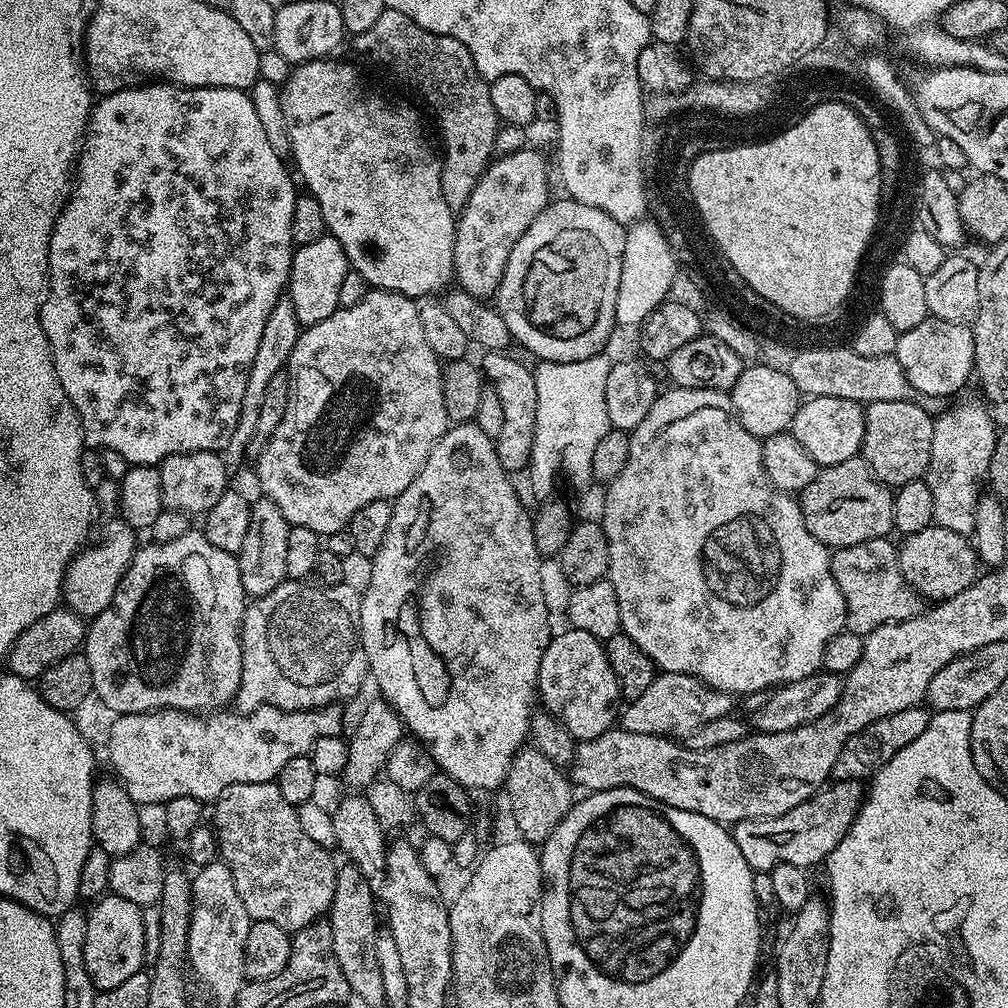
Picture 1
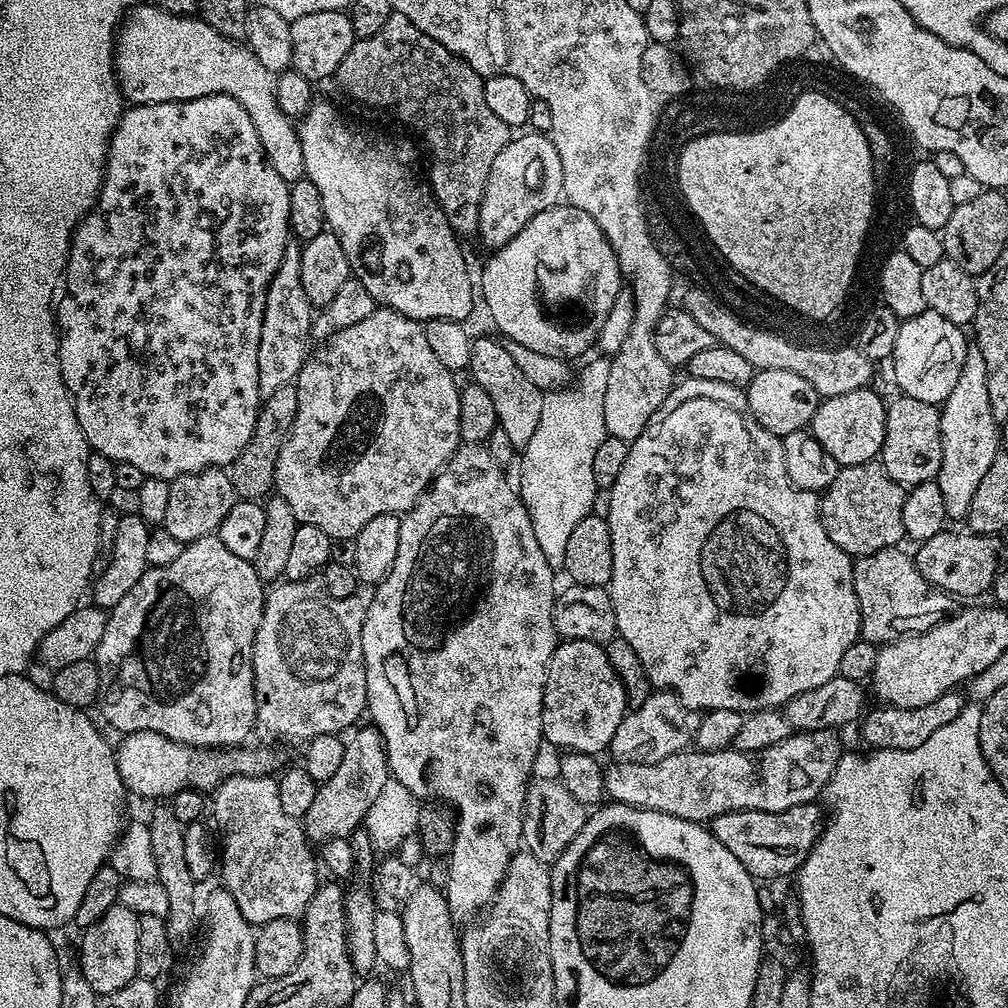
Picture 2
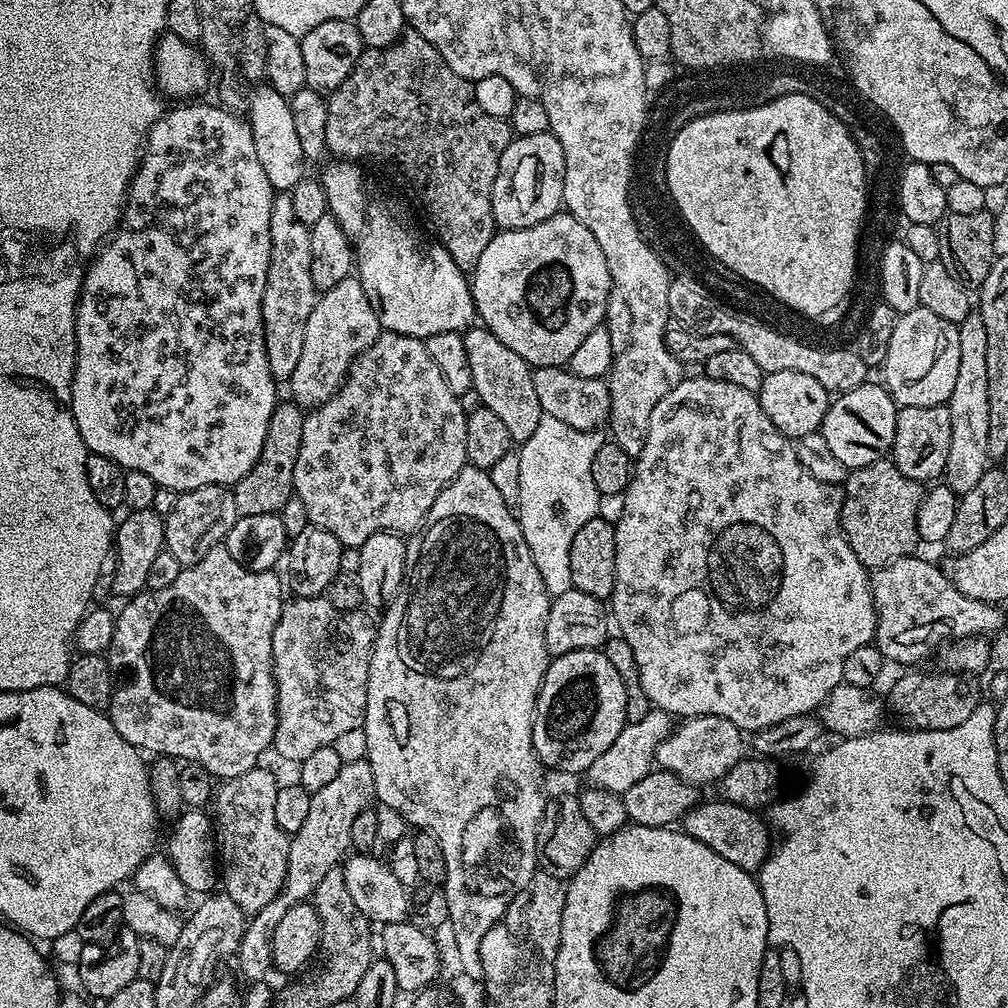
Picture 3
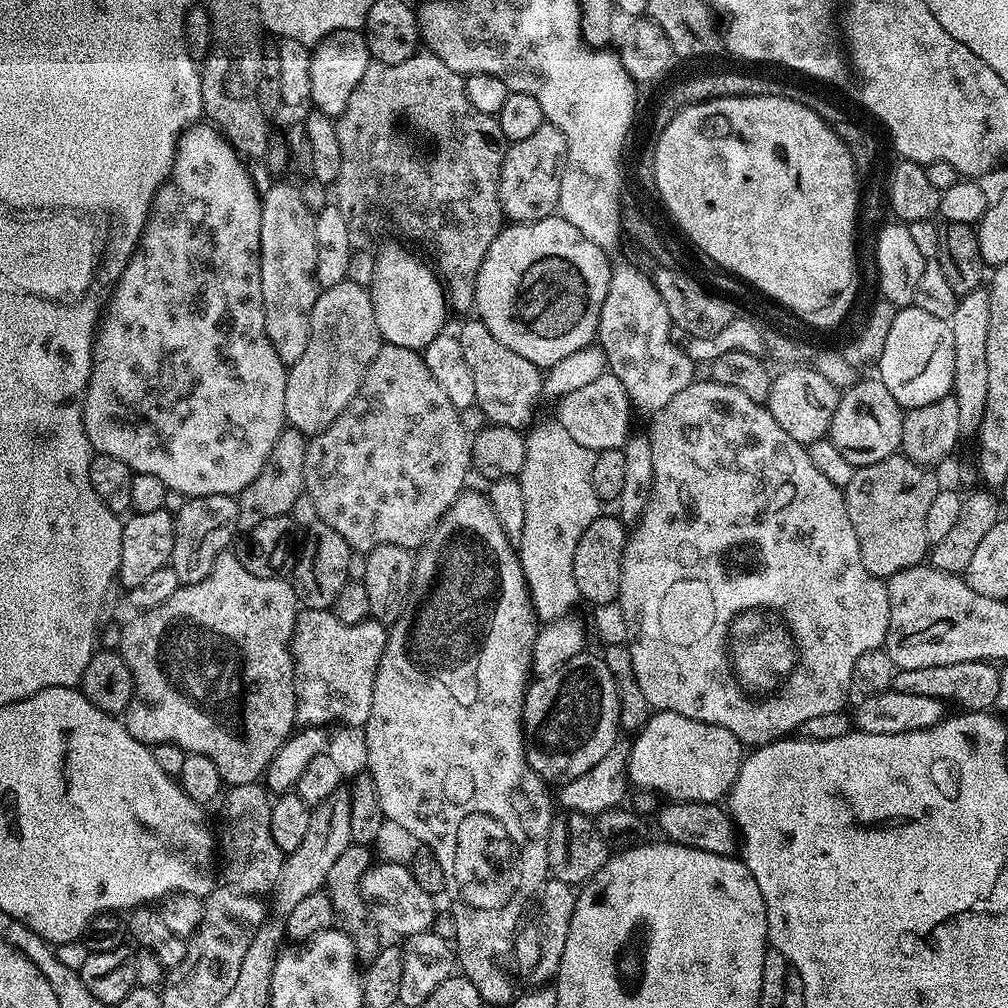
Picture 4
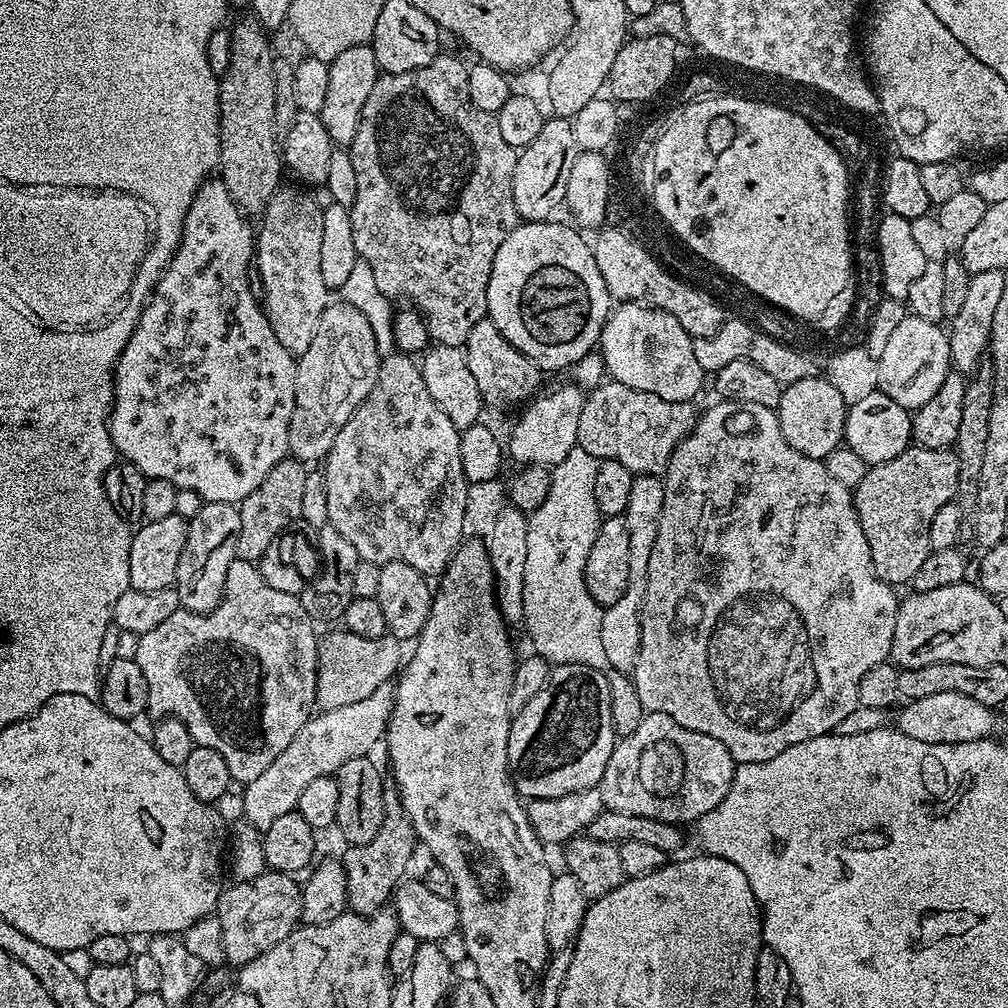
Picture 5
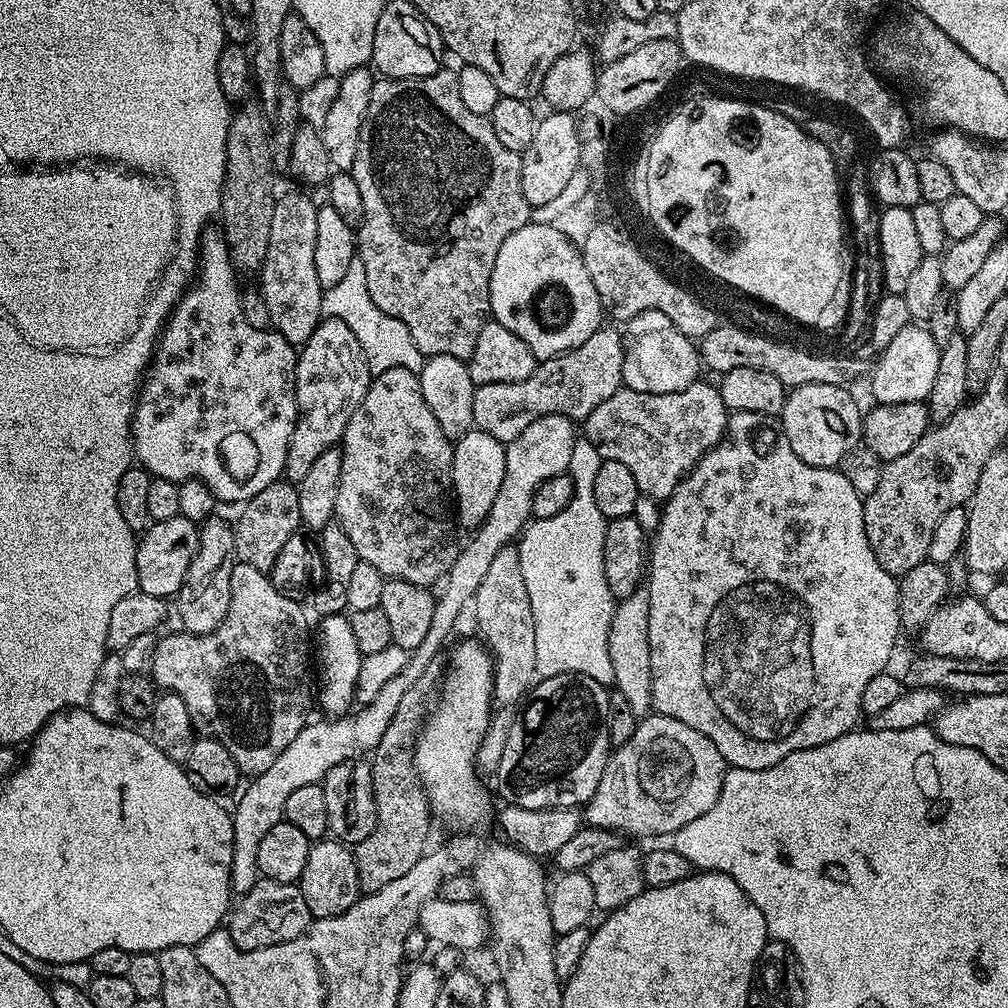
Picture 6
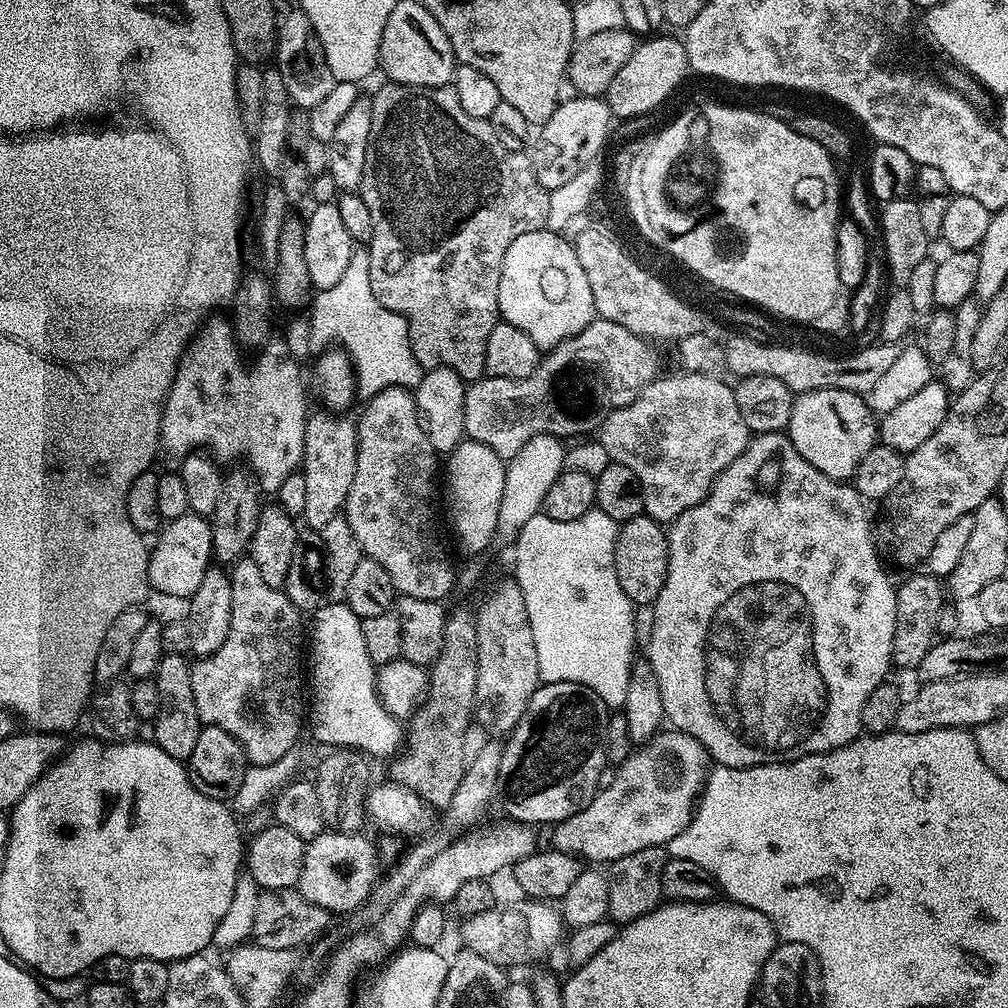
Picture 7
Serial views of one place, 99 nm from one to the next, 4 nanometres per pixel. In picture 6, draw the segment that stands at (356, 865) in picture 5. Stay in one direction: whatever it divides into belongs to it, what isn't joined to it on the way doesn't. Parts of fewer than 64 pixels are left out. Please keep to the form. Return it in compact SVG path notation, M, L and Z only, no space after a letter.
M439 659L432 662L422 679L406 690L402 702L398 702L398 710L394 710L394 718L390 718L390 726L386 726L386 734L382 734L378 746L370 753L376 825L374 834L354 848L361 893L377 892L382 890L382 886L402 878L402 874L414 867L414 862L424 857L429 847L428 827L434 821L434 813L428 805L428 795L416 777L412 751L416 749L416 737L420 735L430 708L428 695L431 692L433 695L434 689L441 683L441 666Z

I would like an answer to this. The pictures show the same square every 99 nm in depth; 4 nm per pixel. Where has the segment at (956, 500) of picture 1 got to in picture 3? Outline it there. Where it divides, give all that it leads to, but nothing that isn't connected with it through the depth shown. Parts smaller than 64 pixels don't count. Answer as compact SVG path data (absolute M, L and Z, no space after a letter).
M979 314L967 316L958 326L958 378L947 402L950 410L950 454L946 454L943 479L957 494L971 490L990 467L986 441L990 434L990 382L986 379L986 326Z

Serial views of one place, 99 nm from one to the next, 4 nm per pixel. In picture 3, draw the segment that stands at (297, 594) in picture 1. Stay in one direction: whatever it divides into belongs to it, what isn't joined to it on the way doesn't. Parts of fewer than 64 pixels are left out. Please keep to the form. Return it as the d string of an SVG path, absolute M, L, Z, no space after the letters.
M297 596L285 603L272 639L272 673L276 679L276 733L272 748L282 759L305 760L314 750L340 742L336 740L350 735L355 728L356 731L363 729L370 658L376 641L374 620L367 614L364 610L334 610L324 596Z

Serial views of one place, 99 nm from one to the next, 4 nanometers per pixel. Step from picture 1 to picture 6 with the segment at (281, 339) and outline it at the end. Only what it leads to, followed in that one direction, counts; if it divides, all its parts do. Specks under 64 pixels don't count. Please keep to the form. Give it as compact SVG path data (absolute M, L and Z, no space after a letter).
M300 191L303 192L277 195L274 218L270 222L270 247L266 250L266 262L258 273L260 284L264 287L267 323L294 346L303 346L320 325L325 290L318 282L318 269L314 266L318 208L312 203L307 191Z

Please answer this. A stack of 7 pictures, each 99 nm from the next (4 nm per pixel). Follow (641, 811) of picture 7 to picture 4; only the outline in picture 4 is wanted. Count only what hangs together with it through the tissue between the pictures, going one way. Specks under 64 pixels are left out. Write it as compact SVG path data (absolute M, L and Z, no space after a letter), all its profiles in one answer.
M653 711L628 752L628 779L637 789L681 804L714 804L732 791L746 755L745 745L724 726L686 718L677 712Z

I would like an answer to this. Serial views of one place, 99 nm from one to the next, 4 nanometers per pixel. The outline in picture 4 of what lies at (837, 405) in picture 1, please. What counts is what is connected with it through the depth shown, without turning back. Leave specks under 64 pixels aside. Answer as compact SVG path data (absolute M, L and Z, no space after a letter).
M871 378L851 385L841 395L834 410L834 418L828 427L828 436L834 442L834 446L838 446L838 450L842 452L842 458L846 458L846 462L850 462L856 468L877 464L882 462L882 458L897 455L902 438L904 414L905 409L900 407L894 394L886 390L880 379Z

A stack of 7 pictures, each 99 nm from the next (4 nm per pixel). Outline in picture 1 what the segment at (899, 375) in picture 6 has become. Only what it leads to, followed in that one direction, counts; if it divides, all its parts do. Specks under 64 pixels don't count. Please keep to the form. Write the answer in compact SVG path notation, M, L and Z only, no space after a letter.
M929 318L918 322L918 326L914 326L914 330L906 330L900 333L894 355L896 361L902 366L906 378L910 378L910 386L914 386L914 390L918 390L927 396L951 398L967 382L968 376L970 380L974 372L972 329L968 324L955 324L954 322Z

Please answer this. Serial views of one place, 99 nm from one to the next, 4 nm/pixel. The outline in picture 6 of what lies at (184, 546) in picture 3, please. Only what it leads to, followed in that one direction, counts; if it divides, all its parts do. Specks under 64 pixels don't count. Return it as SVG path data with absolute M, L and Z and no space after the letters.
M213 514L209 520L199 525L200 541L194 554L194 562L190 562L190 570L182 582L180 591L174 597L174 612L180 615L179 627L194 636L205 636L214 630L226 618L230 610L230 594L232 593L232 575L236 559L234 546L234 528L220 517Z

